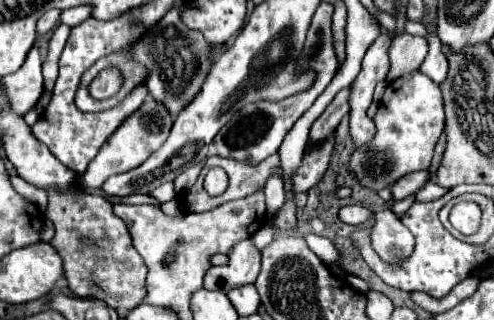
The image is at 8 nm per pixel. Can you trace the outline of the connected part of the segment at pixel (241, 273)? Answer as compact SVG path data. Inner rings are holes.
M251 239L241 241L229 253L229 265L211 267L205 275L205 289L223 291L255 283L261 267L261 253L253 247Z

